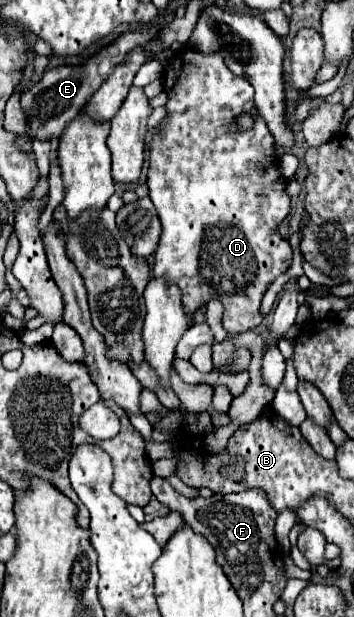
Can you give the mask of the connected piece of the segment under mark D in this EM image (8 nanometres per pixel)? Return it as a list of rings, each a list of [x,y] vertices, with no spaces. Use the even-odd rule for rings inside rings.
[[[186,43],[178,51],[174,51],[172,57],[168,59],[168,63],[164,65],[162,81],[164,81],[164,93],[168,95],[166,117],[160,121],[160,125],[156,127],[156,135],[152,137],[152,143],[150,143],[150,167],[148,167],[150,199],[152,199],[152,203],[154,203],[154,207],[156,207],[158,215],[160,215],[160,221],[162,221],[162,235],[160,235],[160,243],[158,243],[158,249],[156,249],[156,255],[154,255],[152,275],[154,277],[166,277],[168,281],[176,283],[182,289],[182,305],[184,305],[186,313],[194,313],[204,303],[208,303],[212,297],[218,297],[224,303],[224,317],[222,317],[224,329],[228,331],[228,335],[238,335],[238,333],[250,331],[250,329],[254,329],[254,327],[258,327],[262,323],[260,301],[262,301],[268,285],[278,275],[286,273],[286,269],[290,267],[290,261],[292,261],[292,247],[278,233],[278,225],[290,213],[290,195],[286,193],[288,179],[280,171],[280,157],[274,153],[274,139],[272,139],[264,119],[258,115],[258,111],[254,107],[254,87],[244,77],[236,77],[226,67],[222,55],[218,55],[218,53],[204,55],[196,47],[190,47],[190,43]],[[244,113],[250,113],[254,117],[254,125],[250,129],[240,129],[240,127],[230,129],[230,125]]]

